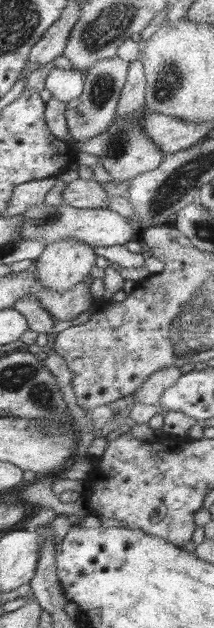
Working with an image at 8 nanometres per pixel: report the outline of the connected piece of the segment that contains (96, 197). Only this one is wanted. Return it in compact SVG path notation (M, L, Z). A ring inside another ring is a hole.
M78 177L67 183L66 188L61 193L61 203L76 208L100 208L107 206L108 197L110 195L104 191L101 183L94 177L89 180Z

